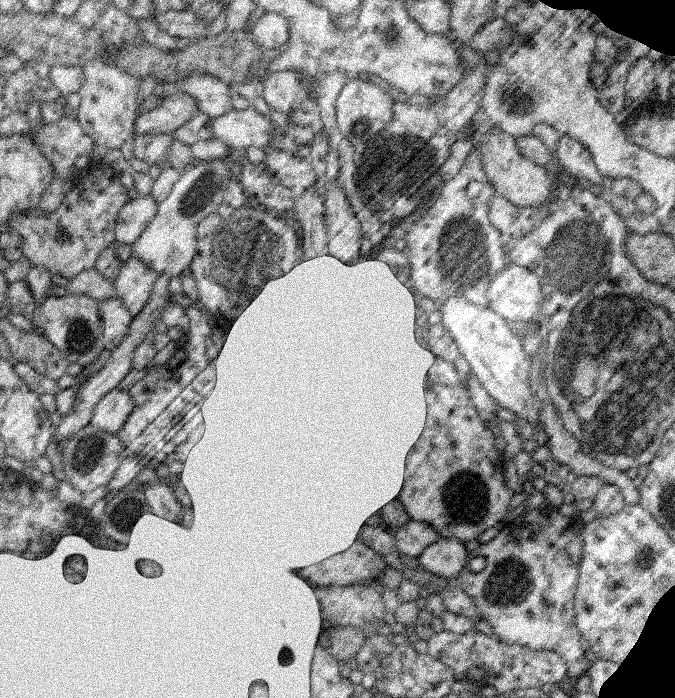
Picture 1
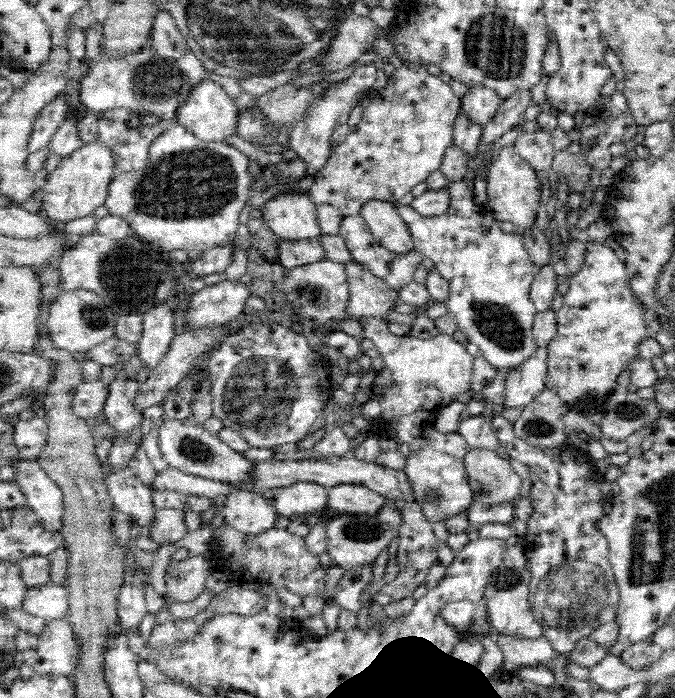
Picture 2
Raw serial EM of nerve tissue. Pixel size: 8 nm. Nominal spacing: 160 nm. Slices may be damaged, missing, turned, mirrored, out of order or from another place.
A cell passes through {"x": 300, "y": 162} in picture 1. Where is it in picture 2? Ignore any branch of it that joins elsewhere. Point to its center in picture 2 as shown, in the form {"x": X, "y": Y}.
{"x": 159, "y": 327}

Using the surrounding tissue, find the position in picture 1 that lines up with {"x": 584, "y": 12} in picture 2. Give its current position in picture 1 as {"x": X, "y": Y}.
{"x": 516, "y": 682}

